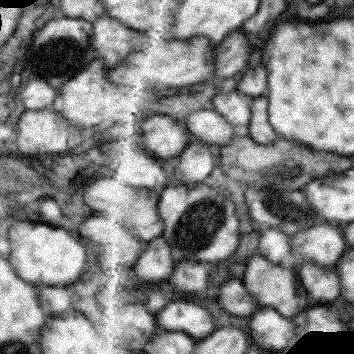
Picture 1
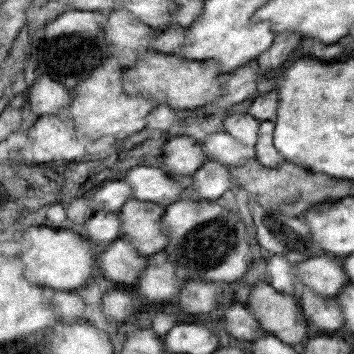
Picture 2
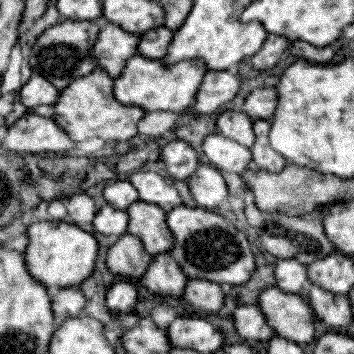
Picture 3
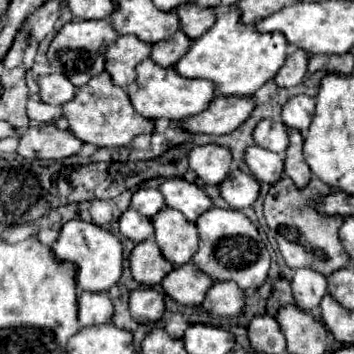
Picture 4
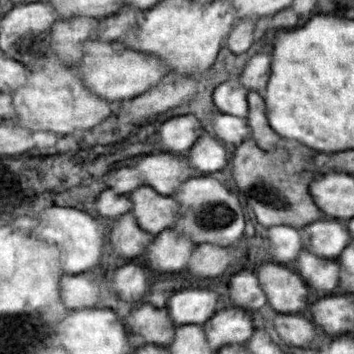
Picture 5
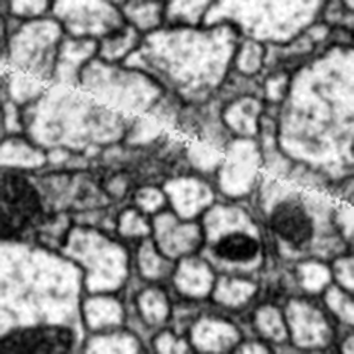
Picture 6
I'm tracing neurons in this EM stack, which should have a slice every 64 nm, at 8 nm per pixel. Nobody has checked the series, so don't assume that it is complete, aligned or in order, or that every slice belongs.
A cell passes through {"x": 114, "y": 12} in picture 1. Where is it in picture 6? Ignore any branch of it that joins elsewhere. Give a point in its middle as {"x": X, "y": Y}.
{"x": 84, "y": 14}

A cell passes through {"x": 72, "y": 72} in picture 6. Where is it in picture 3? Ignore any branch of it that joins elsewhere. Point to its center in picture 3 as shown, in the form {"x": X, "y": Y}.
{"x": 113, "y": 47}

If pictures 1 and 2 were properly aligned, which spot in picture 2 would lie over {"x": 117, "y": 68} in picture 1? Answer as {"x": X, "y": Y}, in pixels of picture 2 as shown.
{"x": 137, "y": 68}

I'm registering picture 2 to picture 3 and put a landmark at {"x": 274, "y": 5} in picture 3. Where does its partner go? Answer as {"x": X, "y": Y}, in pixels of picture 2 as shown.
{"x": 279, "y": 7}

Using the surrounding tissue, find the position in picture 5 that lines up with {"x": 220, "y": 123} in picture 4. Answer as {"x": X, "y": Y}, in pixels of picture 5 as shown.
{"x": 181, "y": 94}

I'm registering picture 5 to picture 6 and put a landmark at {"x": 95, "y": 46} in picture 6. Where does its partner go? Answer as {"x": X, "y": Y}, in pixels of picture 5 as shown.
{"x": 85, "y": 28}

